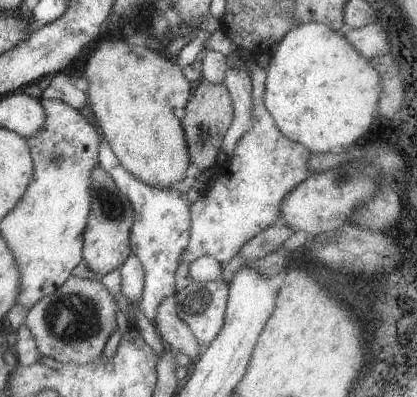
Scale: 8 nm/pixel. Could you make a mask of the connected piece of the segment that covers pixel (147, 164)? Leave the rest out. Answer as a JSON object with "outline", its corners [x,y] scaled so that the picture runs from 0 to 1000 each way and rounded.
{"outline":[[[300,98],[235,101],[235,118],[211,141],[204,186],[211,227],[204,232],[216,262],[209,285],[235,310],[245,350],[254,353],[288,413],[331,453],[374,474],[405,474],[446,448],[456,418],[456,385],[432,295],[460,237],[456,207],[441,196],[439,171],[393,128],[348,116],[317,113]]]}

